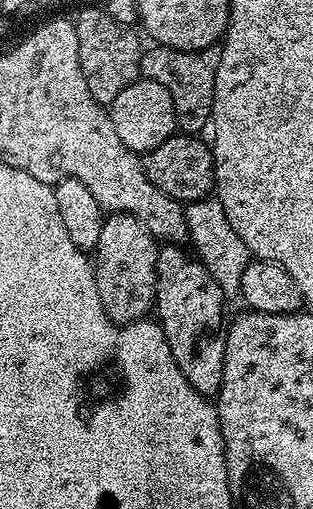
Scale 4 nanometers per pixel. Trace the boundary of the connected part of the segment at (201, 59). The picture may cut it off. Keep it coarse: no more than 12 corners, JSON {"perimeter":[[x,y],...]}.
{"perimeter":[[152,44],[140,74],[173,99],[176,126],[208,128],[219,49]]}

